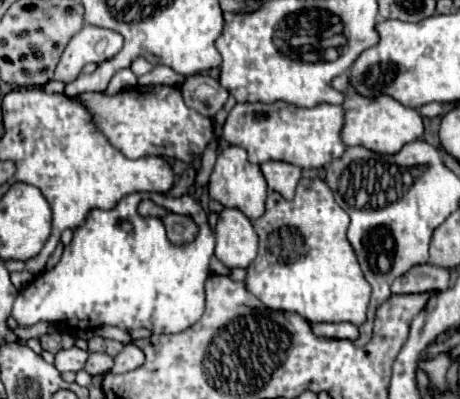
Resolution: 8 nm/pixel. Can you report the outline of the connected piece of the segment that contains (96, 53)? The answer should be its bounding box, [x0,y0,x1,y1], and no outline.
[54,26,122,84]

